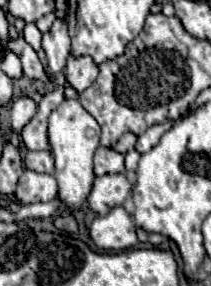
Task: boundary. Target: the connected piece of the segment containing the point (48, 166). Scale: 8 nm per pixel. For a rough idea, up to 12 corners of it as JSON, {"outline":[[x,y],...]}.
{"outline":[[48,150],[28,152],[26,168],[54,172],[54,158]]}

